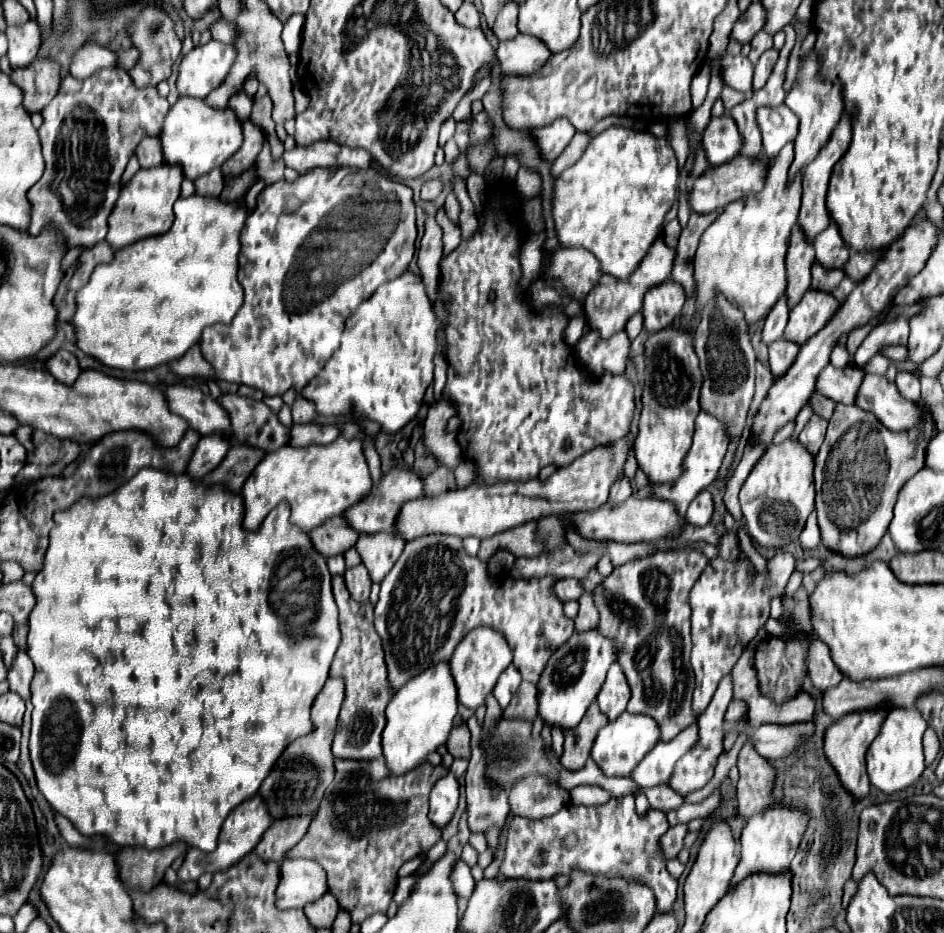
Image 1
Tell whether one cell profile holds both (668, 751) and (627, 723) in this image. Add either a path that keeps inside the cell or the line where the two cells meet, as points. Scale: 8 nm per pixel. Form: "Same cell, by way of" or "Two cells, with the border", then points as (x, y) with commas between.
Two cells, with the border (630, 777), (634, 768), (640, 763), (640, 760), (660, 741)

